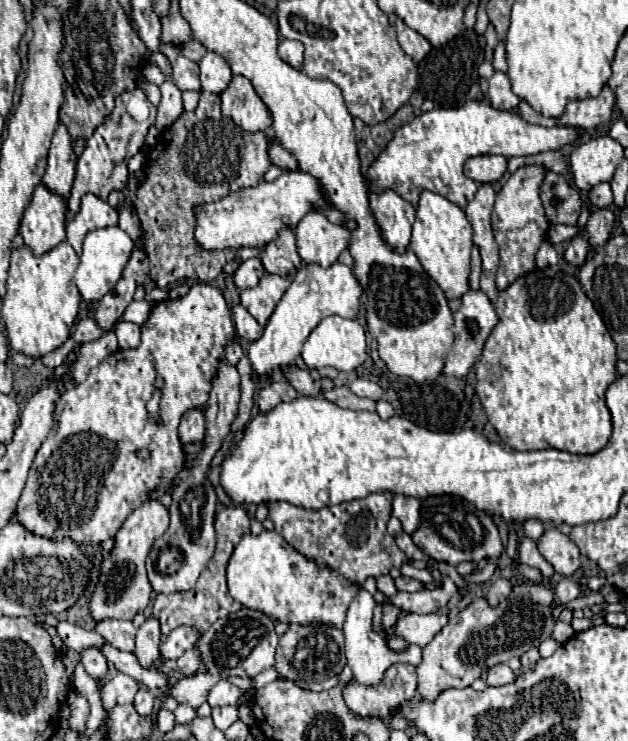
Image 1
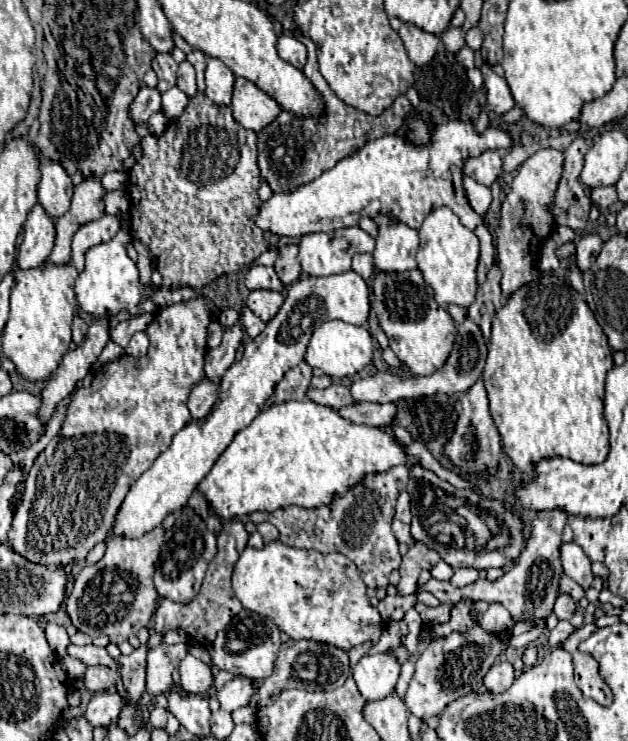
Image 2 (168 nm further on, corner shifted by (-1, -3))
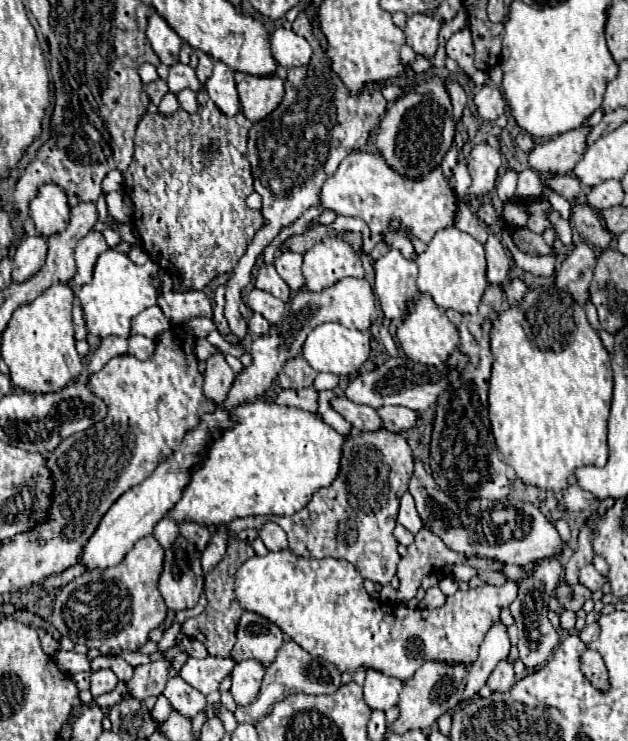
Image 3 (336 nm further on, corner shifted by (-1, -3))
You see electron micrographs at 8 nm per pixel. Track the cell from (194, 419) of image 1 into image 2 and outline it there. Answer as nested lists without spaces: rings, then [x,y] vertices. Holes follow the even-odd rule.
[[[208,377],[202,379],[200,383],[196,383],[196,387],[192,389],[190,399],[188,399],[188,409],[192,413],[192,419],[204,419],[204,415],[208,415],[208,411],[216,403],[218,389],[220,387],[214,381],[210,381]]]

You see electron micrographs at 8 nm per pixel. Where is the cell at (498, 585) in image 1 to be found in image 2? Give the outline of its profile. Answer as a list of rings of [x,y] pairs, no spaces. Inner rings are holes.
[[[492,603],[490,609],[482,615],[480,627],[482,627],[488,635],[504,635],[504,633],[512,631],[514,621],[512,621],[512,617],[508,615],[508,611],[504,611],[504,607],[500,607],[498,603]]]

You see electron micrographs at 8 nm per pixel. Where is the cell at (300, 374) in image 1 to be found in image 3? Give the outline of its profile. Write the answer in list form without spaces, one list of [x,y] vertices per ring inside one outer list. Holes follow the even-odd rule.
[[[344,395],[342,397],[332,397],[330,403],[332,403],[332,409],[336,409],[346,421],[350,421],[354,427],[358,427],[362,431],[378,431],[382,427],[382,421],[372,407],[352,403]]]

